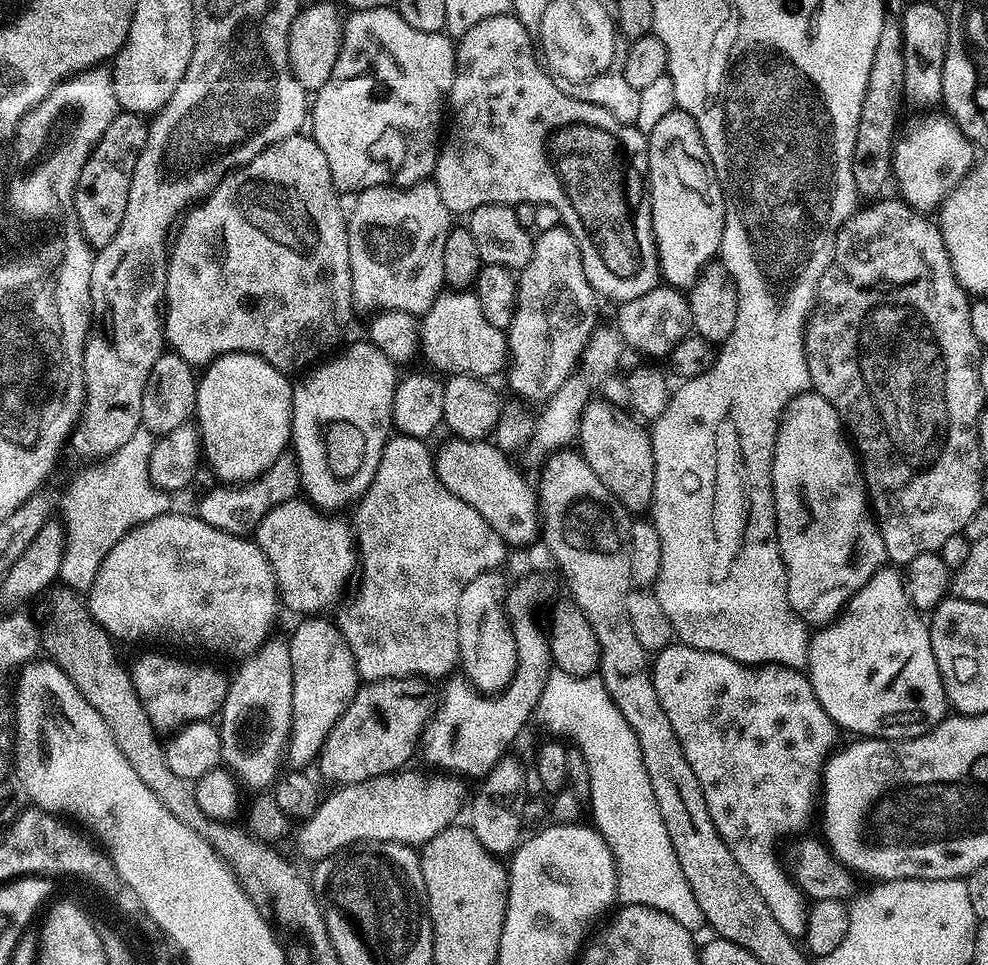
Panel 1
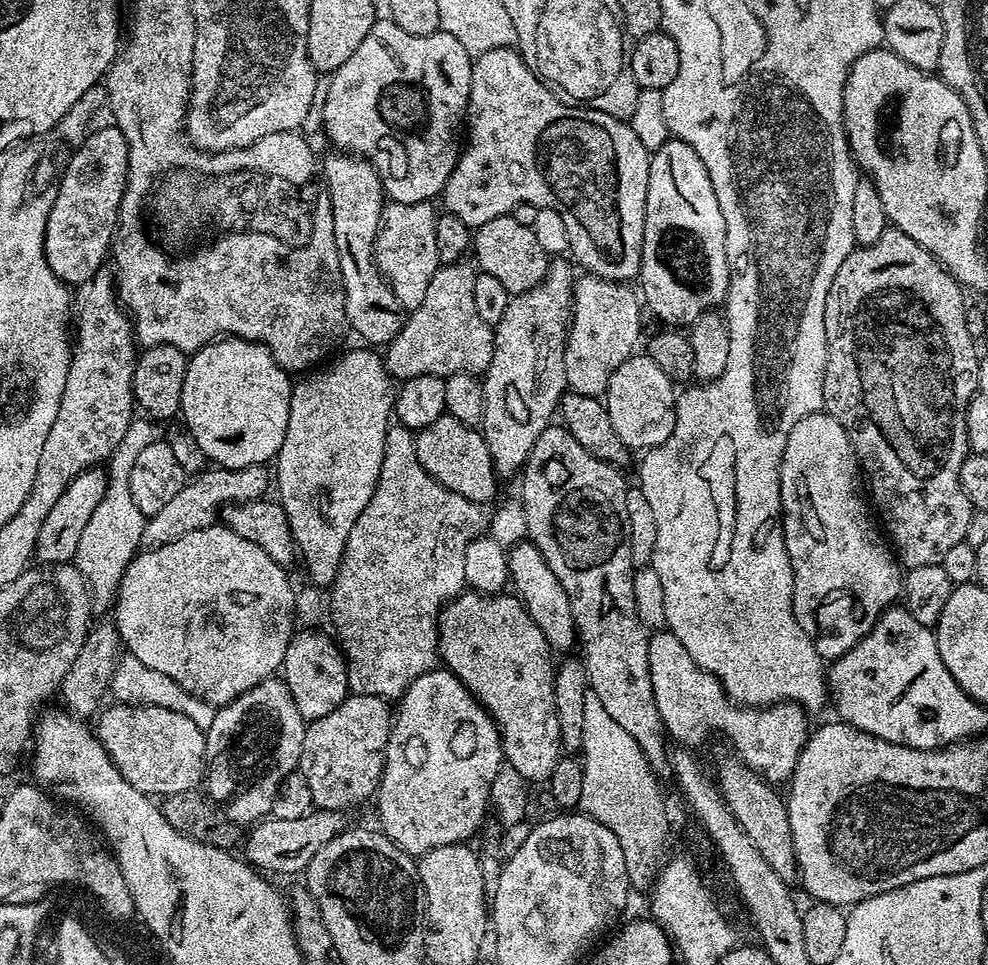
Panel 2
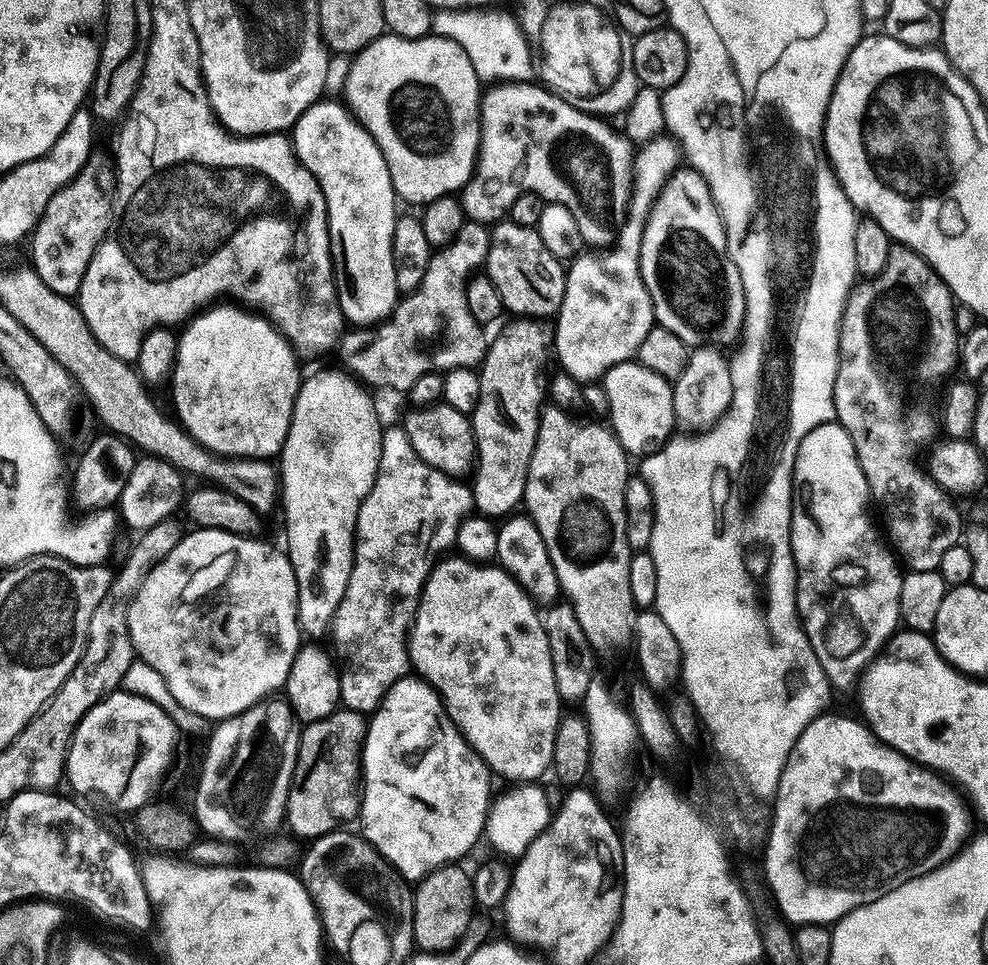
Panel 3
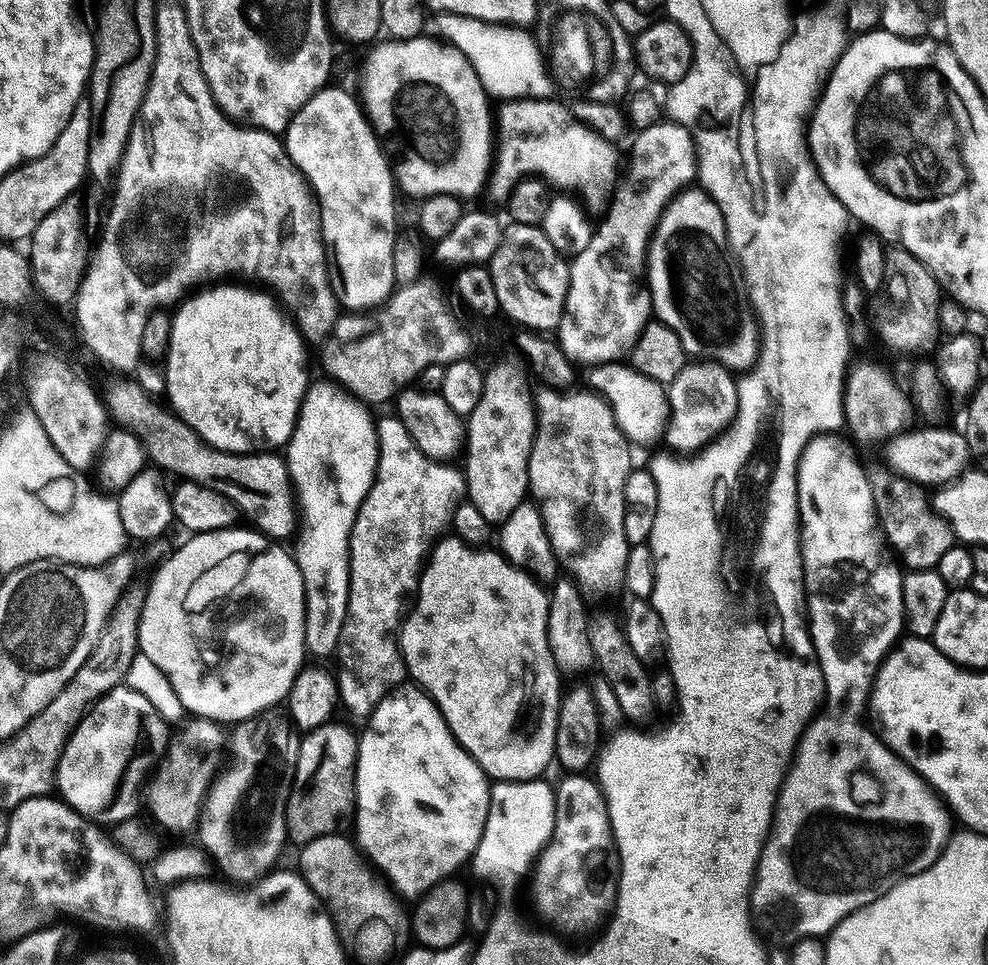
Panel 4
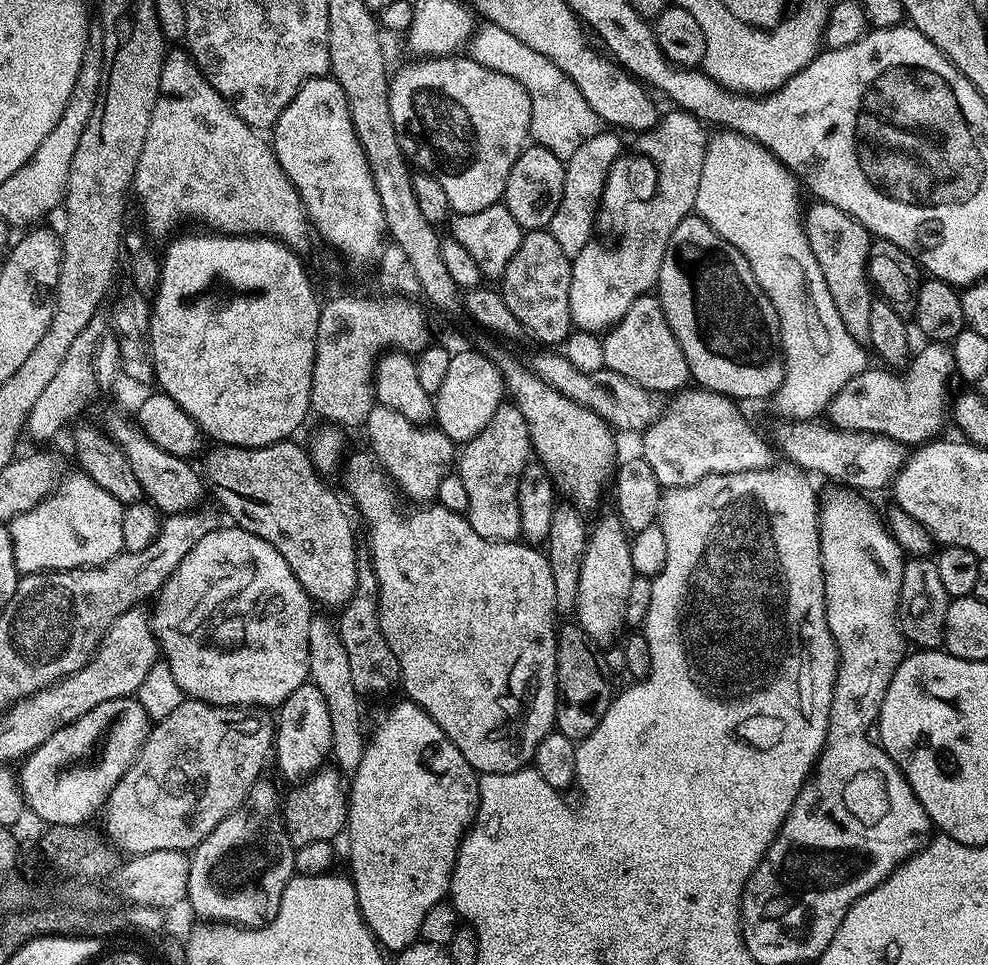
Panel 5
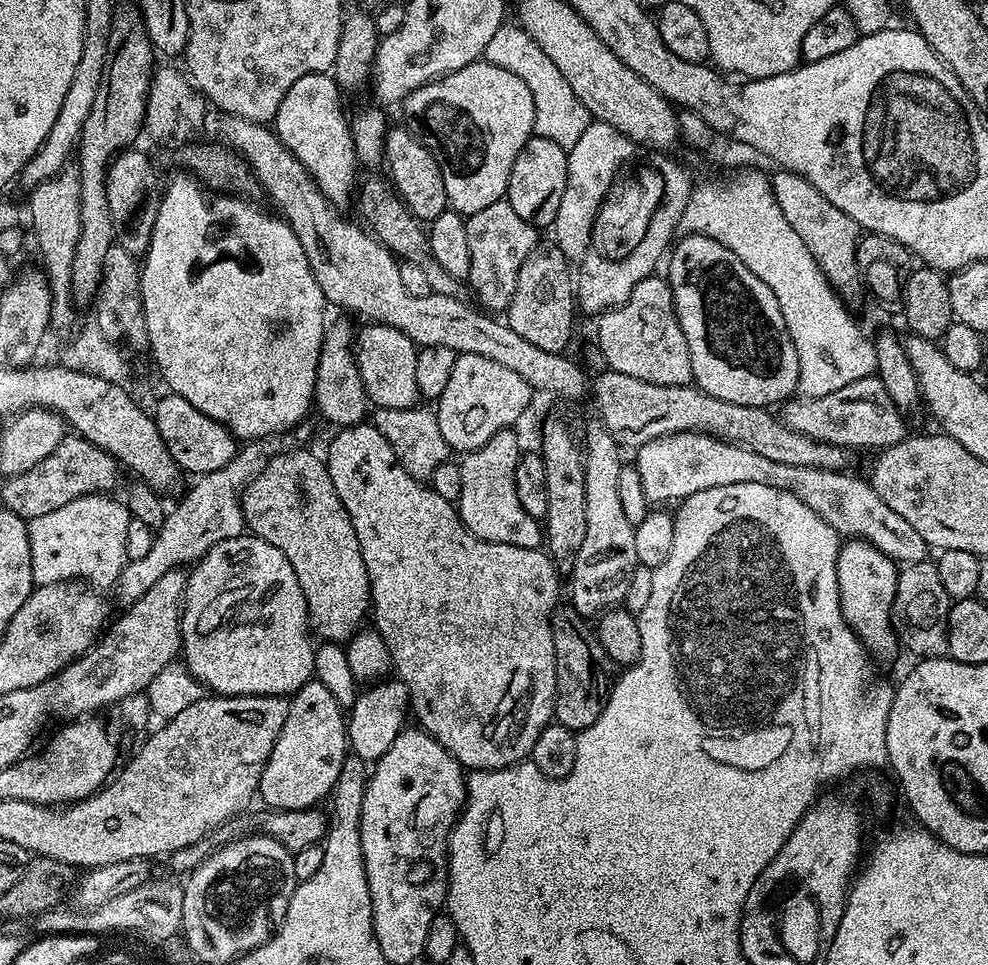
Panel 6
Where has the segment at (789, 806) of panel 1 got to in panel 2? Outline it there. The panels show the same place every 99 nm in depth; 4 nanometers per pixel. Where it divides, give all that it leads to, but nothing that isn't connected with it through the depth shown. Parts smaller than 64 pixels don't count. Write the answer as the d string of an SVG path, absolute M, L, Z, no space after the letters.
M656 630L648 637L650 650L650 686L654 686L654 702L658 706L658 714L662 714L664 729L677 745L699 749L699 744L707 738L708 732L721 732L729 740L731 751L735 753L741 764L754 770L761 779L767 780L773 786L784 786L789 783L794 774L794 766L802 754L810 735L808 728L809 713L795 702L785 702L763 708L737 706L729 700L728 693L720 684L720 679L714 674L703 672L686 650L682 642L672 632Z

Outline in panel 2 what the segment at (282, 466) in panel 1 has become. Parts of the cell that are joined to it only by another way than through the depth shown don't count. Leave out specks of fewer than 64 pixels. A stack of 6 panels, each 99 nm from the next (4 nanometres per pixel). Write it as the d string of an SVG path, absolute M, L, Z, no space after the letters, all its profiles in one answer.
M255 464L245 468L208 466L201 476L196 476L193 480L191 477L182 486L182 490L178 490L178 494L174 494L174 498L170 498L170 502L166 502L162 510L158 510L158 514L145 519L141 545L145 549L161 548L163 544L174 542L182 534L213 527L218 520L218 510L229 504L261 499L267 493L264 492L267 488L270 488L270 472L265 465Z

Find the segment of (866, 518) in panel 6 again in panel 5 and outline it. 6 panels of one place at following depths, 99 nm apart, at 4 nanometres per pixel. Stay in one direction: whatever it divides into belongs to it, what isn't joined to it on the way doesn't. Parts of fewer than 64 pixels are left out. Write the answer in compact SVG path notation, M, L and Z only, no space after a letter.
M688 386L671 397L668 409L644 429L642 455L650 462L654 478L665 488L685 488L710 475L753 472L769 467L772 452L740 413L741 405L731 396L711 392L709 388Z

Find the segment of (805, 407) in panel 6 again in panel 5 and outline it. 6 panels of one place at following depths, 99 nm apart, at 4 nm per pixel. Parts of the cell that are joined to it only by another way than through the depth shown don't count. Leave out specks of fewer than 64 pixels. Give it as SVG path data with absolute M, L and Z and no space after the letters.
M928 342L920 353L911 357L910 363L903 369L904 376L895 376L895 371L887 367L869 366L857 376L852 376L842 390L833 396L826 409L827 419L831 427L841 428L847 432L869 432L870 434L882 434L894 438L905 446L919 446L928 443L929 440L939 437L944 428L944 419L950 416L950 396L948 400L948 383L954 380L956 363L952 357L952 349L948 344Z

